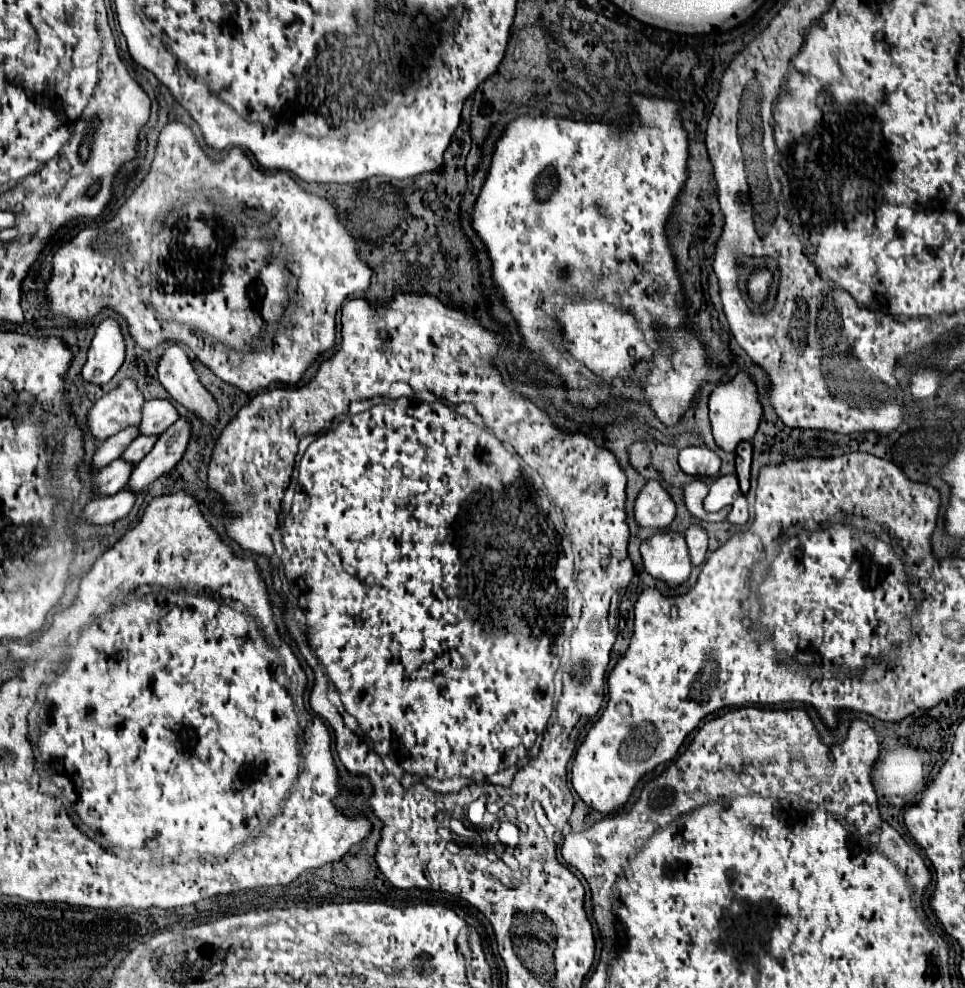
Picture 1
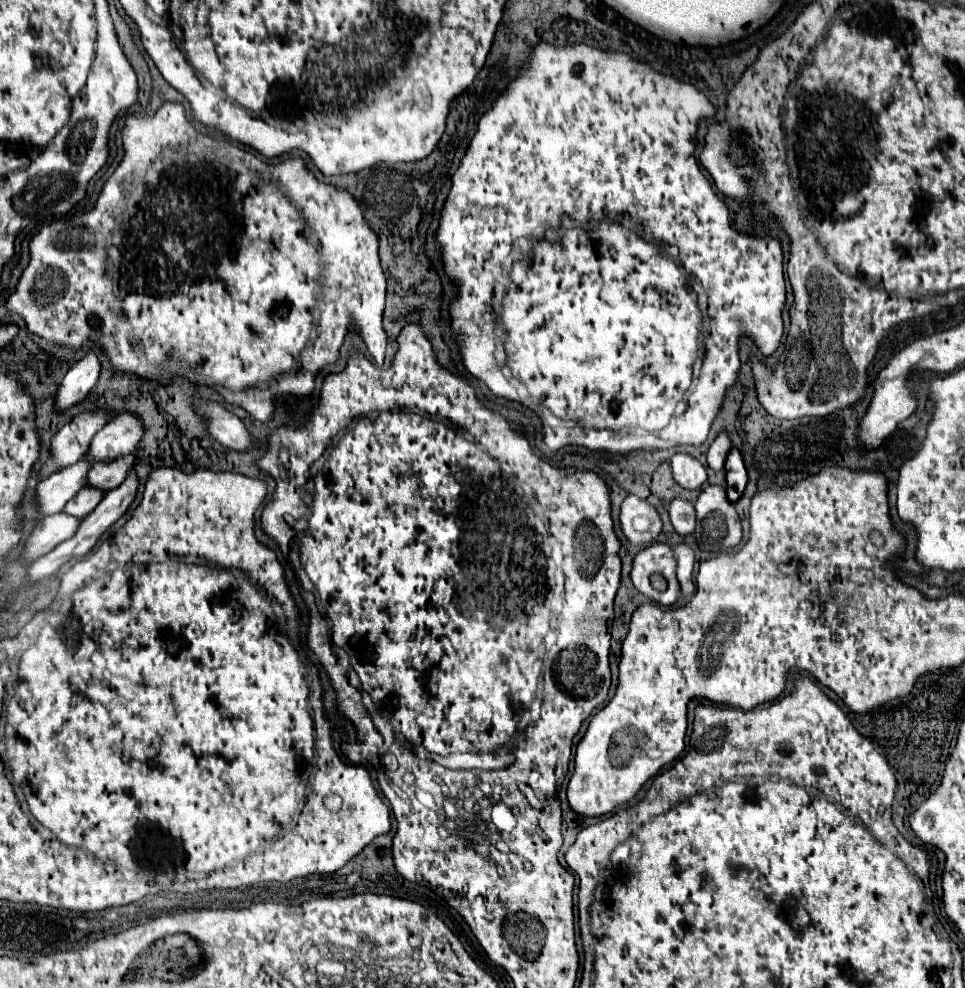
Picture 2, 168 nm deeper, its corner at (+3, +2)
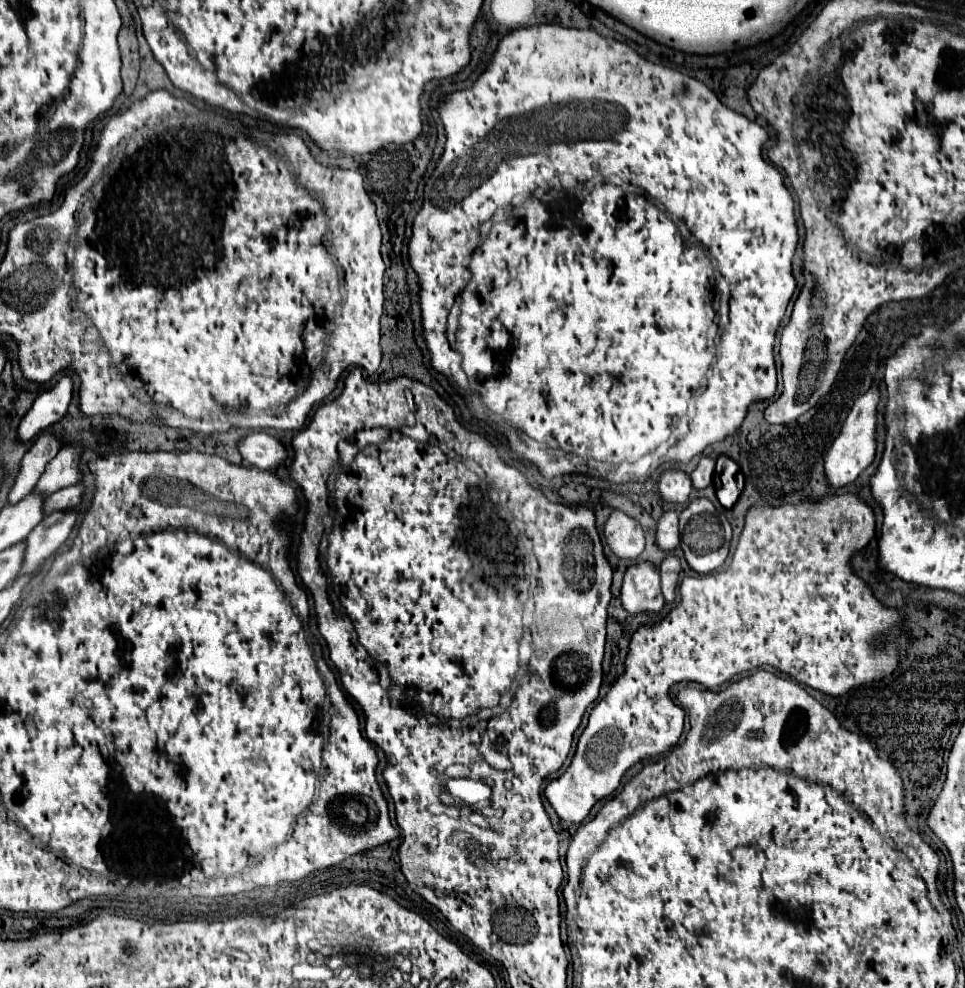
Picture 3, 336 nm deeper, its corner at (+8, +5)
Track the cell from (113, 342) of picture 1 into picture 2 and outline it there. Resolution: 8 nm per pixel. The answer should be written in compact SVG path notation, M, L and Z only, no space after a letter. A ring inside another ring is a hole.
M89 350L87 356L79 360L75 366L71 366L71 370L65 374L55 400L57 408L65 410L81 402L87 396L87 392L97 384L99 376L101 376L101 362L97 354Z

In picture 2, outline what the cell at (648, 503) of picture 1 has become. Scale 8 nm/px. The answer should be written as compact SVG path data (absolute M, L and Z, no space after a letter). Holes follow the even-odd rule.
M627 496L623 500L619 522L629 542L639 546L655 542L663 528L661 516L655 506L651 506L647 500L641 500L639 496Z

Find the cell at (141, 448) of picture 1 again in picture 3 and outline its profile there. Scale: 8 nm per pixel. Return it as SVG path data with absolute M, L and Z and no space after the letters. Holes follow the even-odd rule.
M72 485L68 489L62 489L62 491L54 493L54 497L48 497L44 501L44 517L48 517L54 511L66 511L66 509L76 507L80 503L82 493L84 493L82 485Z

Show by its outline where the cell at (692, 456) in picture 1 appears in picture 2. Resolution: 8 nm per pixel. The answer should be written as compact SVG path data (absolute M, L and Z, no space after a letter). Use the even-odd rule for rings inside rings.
M675 454L671 458L671 470L673 470L673 478L683 488L701 488L707 482L705 466L689 454Z

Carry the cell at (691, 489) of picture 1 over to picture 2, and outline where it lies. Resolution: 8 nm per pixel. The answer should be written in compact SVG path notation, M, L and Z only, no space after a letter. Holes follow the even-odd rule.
M675 498L675 500L669 504L669 516L671 516L671 524L675 526L675 530L677 530L681 536L687 536L687 534L695 532L697 514L695 514L695 502L693 502L693 500Z

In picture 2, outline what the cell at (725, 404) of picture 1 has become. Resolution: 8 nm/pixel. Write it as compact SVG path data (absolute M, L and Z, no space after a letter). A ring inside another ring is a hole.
M721 430L721 432L717 434L717 438L715 438L715 442L711 444L709 452L707 452L707 462L709 462L709 466L711 466L713 470L721 470L723 464L725 464L727 454L729 454L729 450L731 450L731 436L729 436L727 430L725 430L725 432Z

